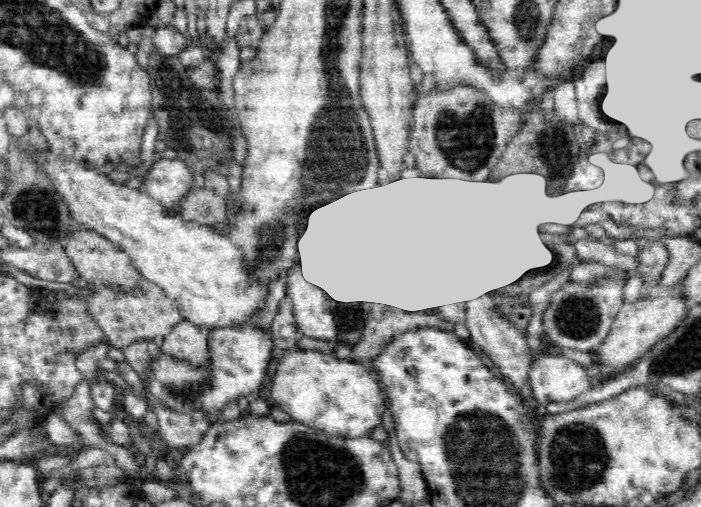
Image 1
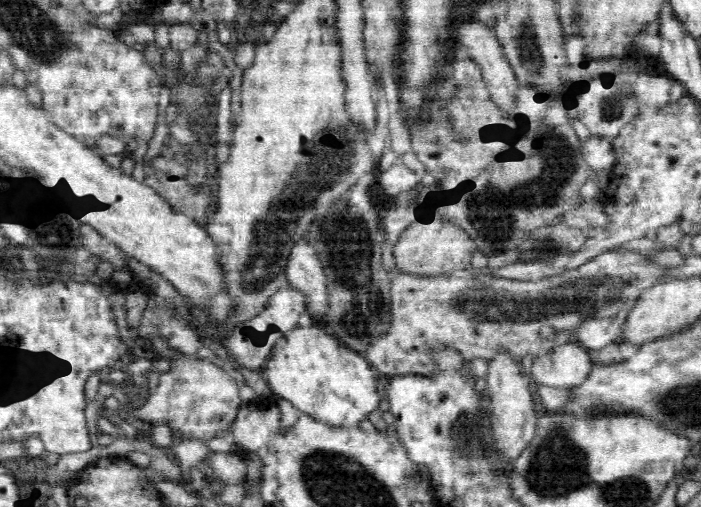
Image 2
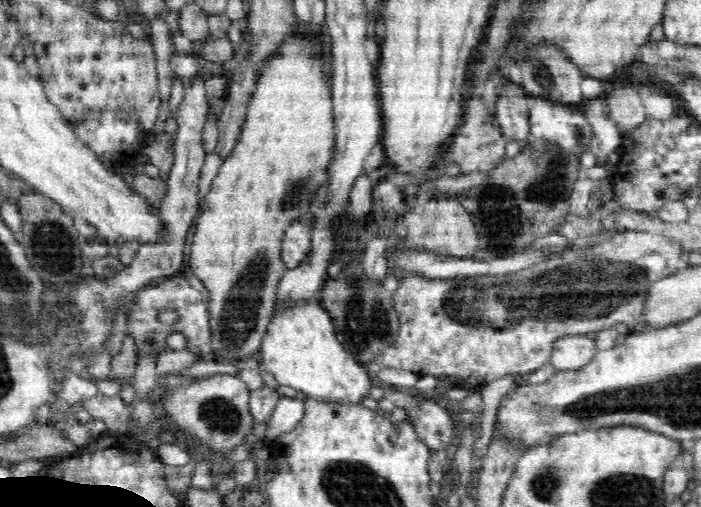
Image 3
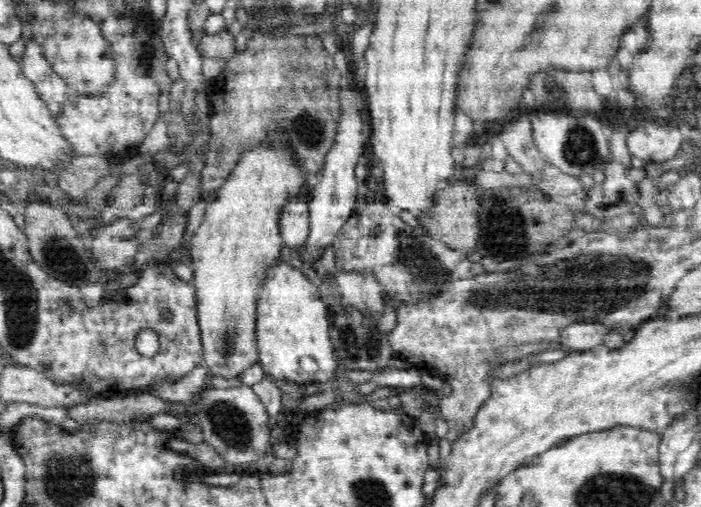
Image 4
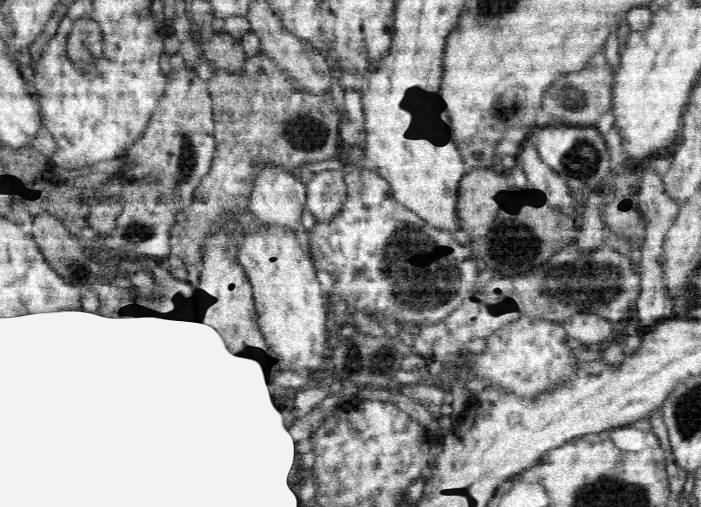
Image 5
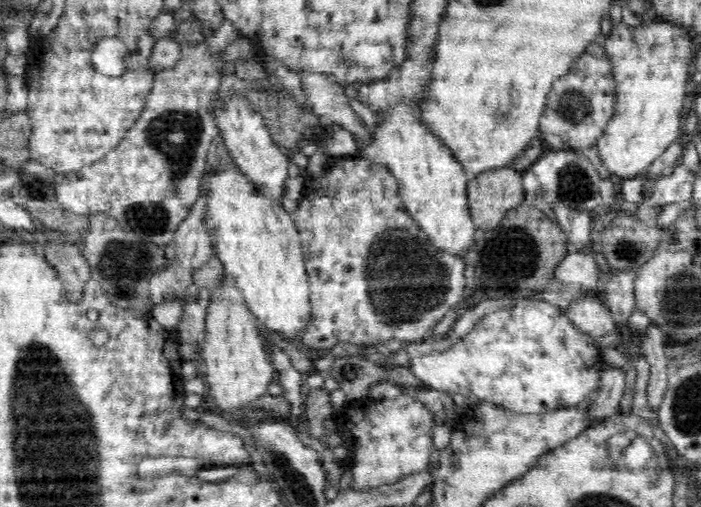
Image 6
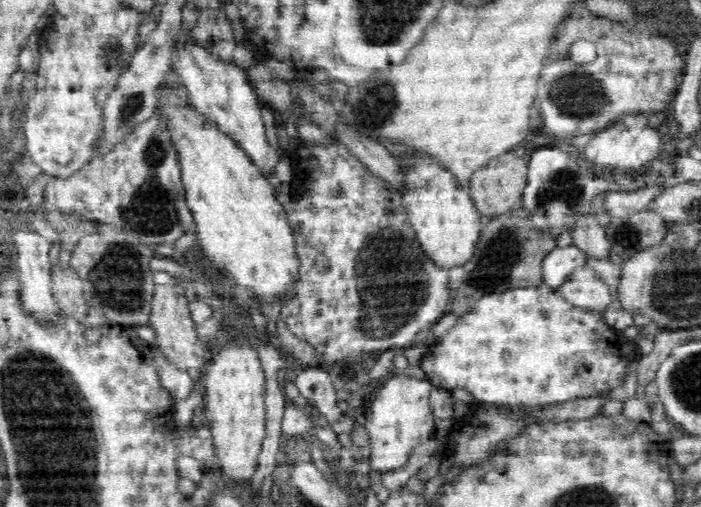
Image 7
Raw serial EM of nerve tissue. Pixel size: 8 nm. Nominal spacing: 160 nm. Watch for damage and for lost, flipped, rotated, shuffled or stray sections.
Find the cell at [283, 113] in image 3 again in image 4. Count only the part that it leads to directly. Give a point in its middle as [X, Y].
[240, 236]

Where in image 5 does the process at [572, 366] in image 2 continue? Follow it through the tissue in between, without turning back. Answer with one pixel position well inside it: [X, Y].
[588, 327]

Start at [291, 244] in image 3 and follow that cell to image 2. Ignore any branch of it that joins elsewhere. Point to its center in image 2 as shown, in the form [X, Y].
[303, 271]

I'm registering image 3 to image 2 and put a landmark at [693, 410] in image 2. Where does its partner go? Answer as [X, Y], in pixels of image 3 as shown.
[694, 409]

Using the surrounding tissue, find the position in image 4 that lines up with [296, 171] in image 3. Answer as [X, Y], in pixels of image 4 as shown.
[305, 167]

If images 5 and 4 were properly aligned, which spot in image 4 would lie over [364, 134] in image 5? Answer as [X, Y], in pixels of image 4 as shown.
[363, 131]

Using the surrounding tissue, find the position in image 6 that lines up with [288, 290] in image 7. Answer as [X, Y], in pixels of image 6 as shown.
[286, 291]

